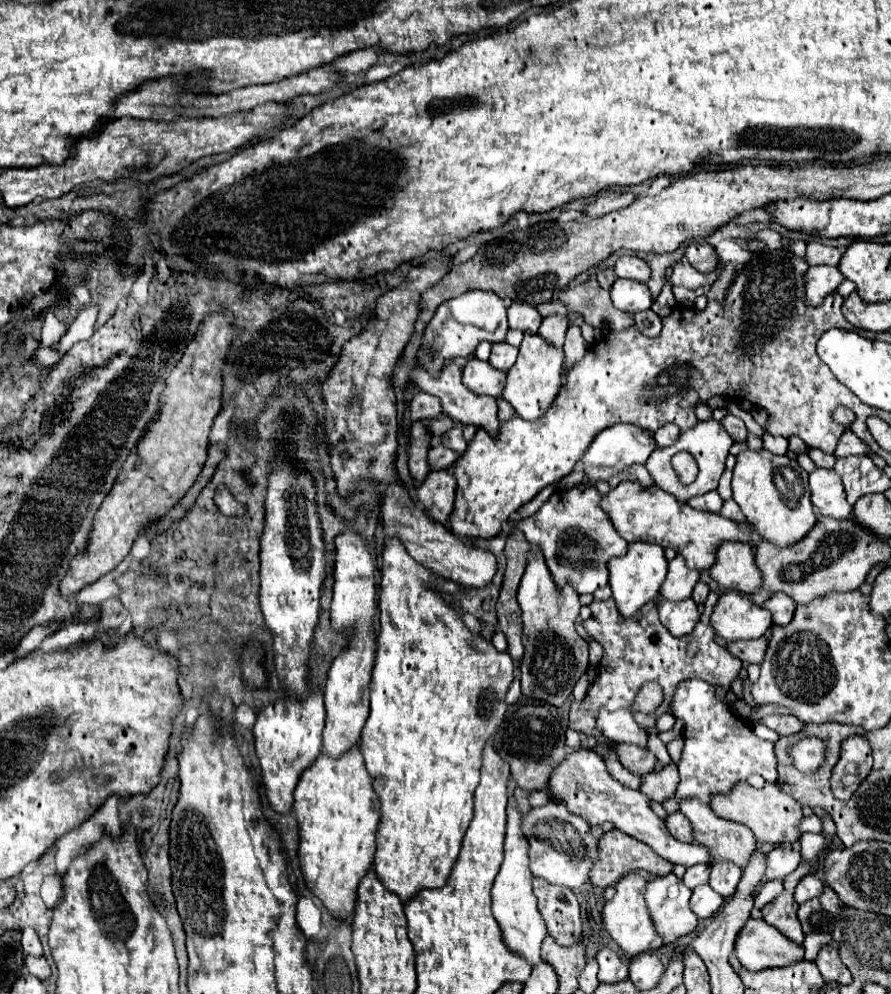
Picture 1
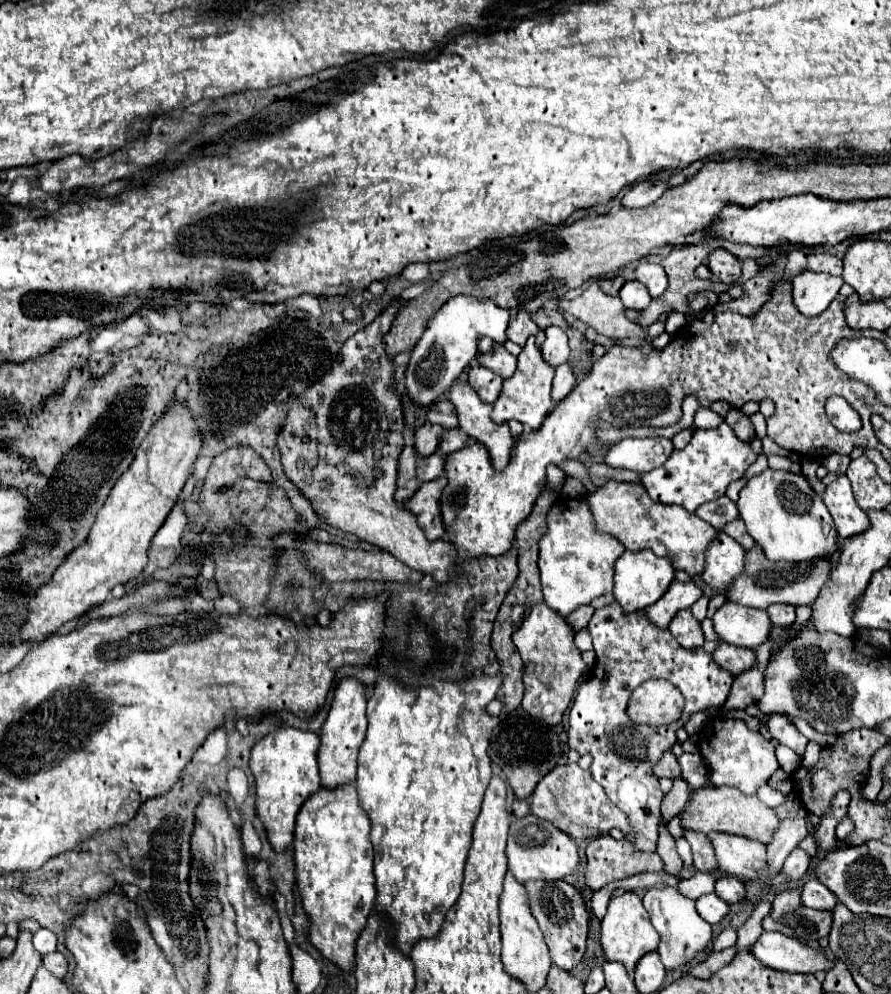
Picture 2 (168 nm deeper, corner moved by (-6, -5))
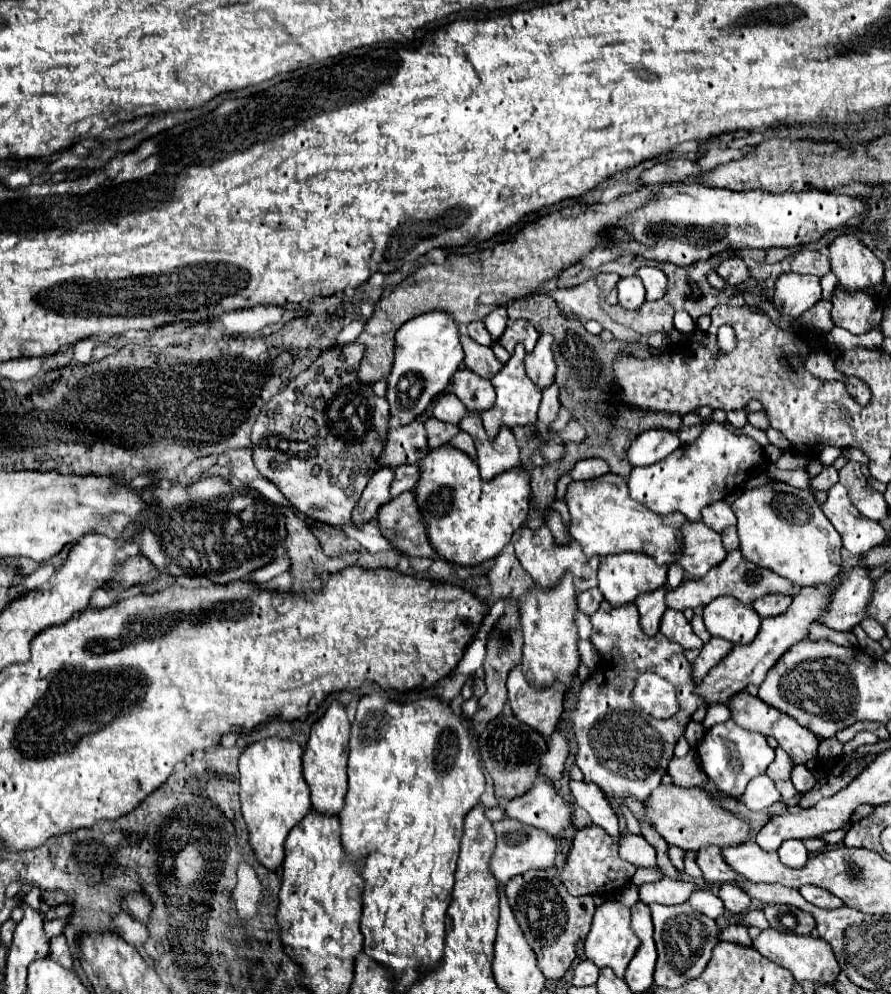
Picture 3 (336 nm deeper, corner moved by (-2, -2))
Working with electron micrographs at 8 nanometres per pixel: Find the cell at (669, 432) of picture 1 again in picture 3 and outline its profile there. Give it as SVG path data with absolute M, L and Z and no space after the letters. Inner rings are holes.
M694 425L694 427L682 427L682 429L678 431L678 437L680 437L682 445L688 445L688 443L692 443L692 439L696 439L700 433L702 433L702 425Z

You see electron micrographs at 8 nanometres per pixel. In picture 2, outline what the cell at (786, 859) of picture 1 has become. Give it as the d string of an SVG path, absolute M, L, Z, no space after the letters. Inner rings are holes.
M794 848L786 858L782 870L790 876L790 880L800 880L806 874L808 866L810 866L810 856L802 848Z

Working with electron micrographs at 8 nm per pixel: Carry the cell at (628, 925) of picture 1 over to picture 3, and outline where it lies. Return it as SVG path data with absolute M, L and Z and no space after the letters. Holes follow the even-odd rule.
M616 899L604 901L594 913L592 929L590 929L590 933L588 933L586 941L584 941L586 959L596 963L598 967L612 967L616 971L616 975L624 977L626 967L632 961L632 957L634 957L638 947L640 947L640 939L630 927L630 907L622 905Z

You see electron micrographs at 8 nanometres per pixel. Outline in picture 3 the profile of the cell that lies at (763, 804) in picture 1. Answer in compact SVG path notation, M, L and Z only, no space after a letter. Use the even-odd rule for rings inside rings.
M660 785L652 799L644 803L648 807L648 821L656 827L656 831L670 843L680 849L698 851L706 845L728 847L740 845L750 839L750 823L740 819L736 813L724 809L714 797L710 797L700 787L680 787L680 785Z

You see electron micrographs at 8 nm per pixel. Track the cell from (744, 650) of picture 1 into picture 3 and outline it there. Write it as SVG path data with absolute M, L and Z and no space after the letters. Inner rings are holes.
M712 637L710 643L706 643L698 655L698 659L694 661L694 675L696 679L704 679L712 667L716 667L730 651L732 651L734 643L722 639L722 637Z

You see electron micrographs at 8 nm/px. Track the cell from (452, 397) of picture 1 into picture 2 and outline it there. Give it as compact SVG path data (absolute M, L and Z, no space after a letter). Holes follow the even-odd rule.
M466 382L454 384L448 392L448 398L458 410L460 430L486 446L496 472L504 470L510 462L510 452L514 446L508 424L494 424L490 418L492 406L484 404Z

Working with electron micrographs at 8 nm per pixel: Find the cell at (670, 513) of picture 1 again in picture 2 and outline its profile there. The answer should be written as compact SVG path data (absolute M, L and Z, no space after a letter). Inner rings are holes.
M606 482L604 486L588 494L586 502L592 508L596 530L618 538L618 542L622 542L626 550L638 552L650 548L656 556L666 556L676 570L684 570L690 576L702 574L704 546L714 540L716 530L696 514L690 514L680 506L662 506L652 502L644 486L636 482Z

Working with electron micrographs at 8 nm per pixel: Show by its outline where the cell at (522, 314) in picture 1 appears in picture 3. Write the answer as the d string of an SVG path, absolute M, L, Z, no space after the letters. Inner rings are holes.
M516 319L514 323L510 323L504 331L504 335L498 339L498 343L502 347L506 347L510 353L514 351L516 343L524 343L526 347L526 353L530 353L534 349L538 341L538 331L526 321L526 319Z

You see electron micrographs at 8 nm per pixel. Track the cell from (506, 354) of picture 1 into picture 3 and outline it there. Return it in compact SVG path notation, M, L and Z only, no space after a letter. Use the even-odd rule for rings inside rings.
M462 335L462 347L464 347L464 363L470 371L476 375L482 375L484 379L492 379L504 365L496 359L494 351L490 347L484 347L476 341L472 341L468 335Z

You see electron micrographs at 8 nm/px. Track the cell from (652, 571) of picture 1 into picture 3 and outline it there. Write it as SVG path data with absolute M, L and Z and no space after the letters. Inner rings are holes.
M620 553L620 555L606 555L602 557L600 571L598 571L598 587L606 601L612 603L612 607L620 607L624 603L634 601L642 593L656 591L666 585L666 571L668 567L656 565L650 555L646 553Z

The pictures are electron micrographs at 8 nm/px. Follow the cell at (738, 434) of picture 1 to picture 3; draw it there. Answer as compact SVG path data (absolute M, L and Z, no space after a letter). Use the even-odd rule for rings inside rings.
M740 409L740 411L728 411L726 419L728 419L728 423L734 429L742 429L746 425L746 411L744 409Z

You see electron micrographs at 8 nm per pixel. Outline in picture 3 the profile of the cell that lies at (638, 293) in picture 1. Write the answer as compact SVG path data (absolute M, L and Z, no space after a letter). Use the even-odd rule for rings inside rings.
M636 275L620 279L616 289L618 289L618 303L624 309L638 309L644 303L644 285Z

